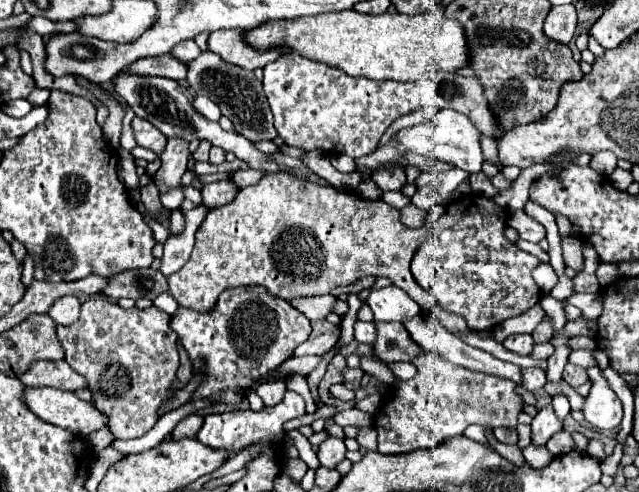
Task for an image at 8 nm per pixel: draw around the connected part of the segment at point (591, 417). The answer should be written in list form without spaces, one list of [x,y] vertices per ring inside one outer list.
[[[588,368],[588,376],[594,384],[582,408],[584,420],[596,430],[618,428],[622,422],[622,402],[608,386],[606,378],[598,368]]]

